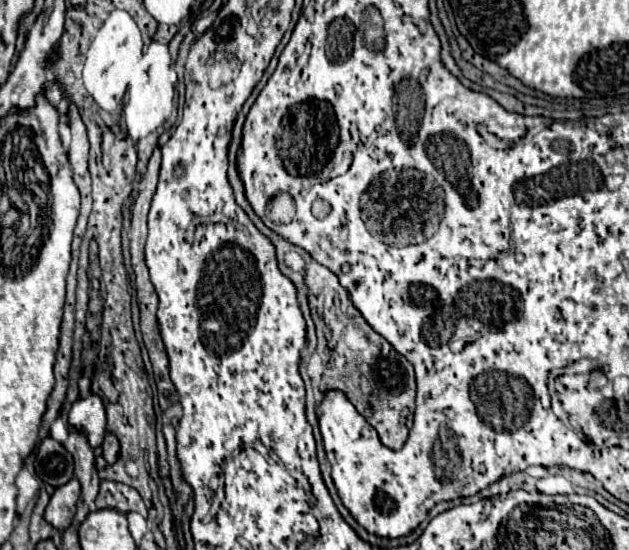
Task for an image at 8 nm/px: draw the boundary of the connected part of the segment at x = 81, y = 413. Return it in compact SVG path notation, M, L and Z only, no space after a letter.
M89 394L85 398L75 400L69 410L69 424L89 438L91 448L101 446L107 430L107 416L101 396Z

